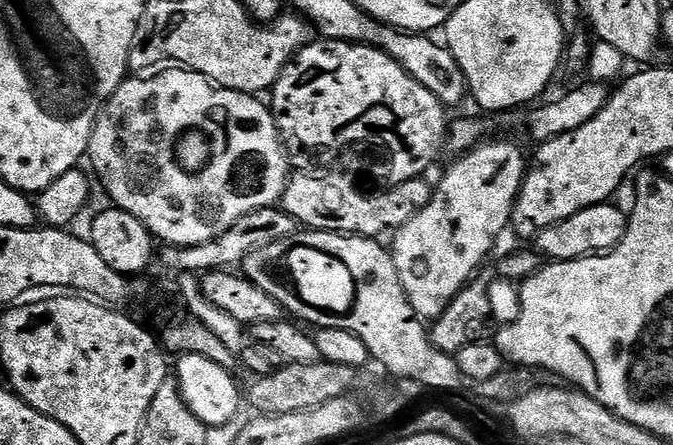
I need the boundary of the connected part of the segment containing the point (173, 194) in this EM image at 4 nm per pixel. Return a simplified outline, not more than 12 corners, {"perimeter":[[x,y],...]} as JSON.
{"perimeter":[[125,79],[90,160],[117,208],[198,247],[283,201],[263,99]]}

